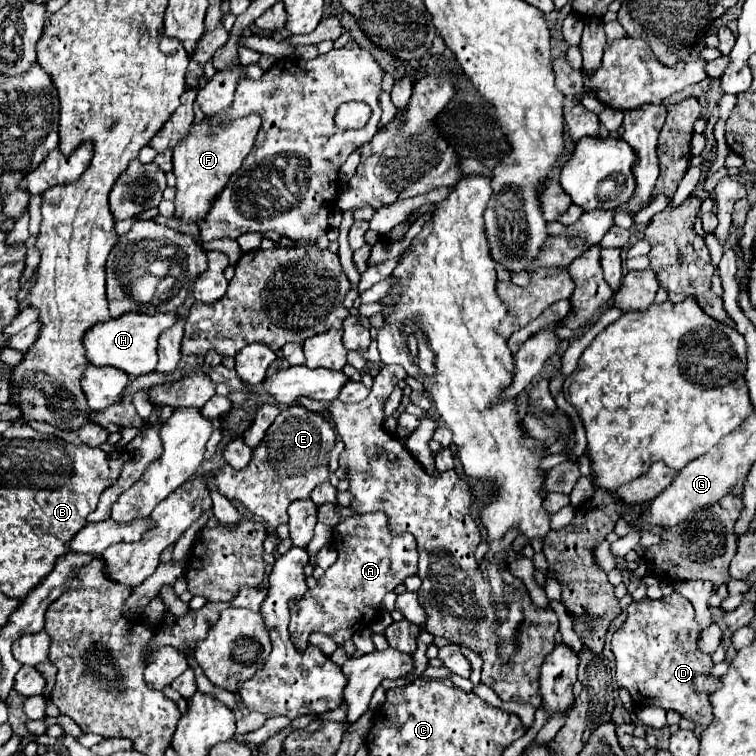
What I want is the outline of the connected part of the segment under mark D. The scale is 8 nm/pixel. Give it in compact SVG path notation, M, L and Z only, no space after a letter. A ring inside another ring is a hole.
M673 591L661 599L643 597L641 601L633 601L627 608L627 621L613 633L611 651L615 655L615 673L617 685L629 691L631 699L637 703L639 709L657 705L667 711L677 711L683 719L689 719L701 727L711 725L711 693L719 689L719 677L711 677L713 661L711 655L699 651L697 637L701 633L699 623L695 621L695 609L689 599L681 593Z

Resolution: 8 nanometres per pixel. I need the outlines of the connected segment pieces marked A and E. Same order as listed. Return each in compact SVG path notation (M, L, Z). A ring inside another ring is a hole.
M383 513L351 515L333 527L331 545L337 549L337 561L323 573L315 589L309 589L303 599L291 603L289 633L293 645L307 649L309 635L319 631L329 635L337 647L343 647L363 625L369 625L381 611L381 601L389 591L395 591L407 577L417 575L417 543L413 535L391 535Z
M301 407L285 409L277 415L273 425L267 429L263 441L255 447L251 463L235 471L229 465L215 473L215 483L221 495L237 499L255 517L271 527L287 523L287 507L295 499L305 499L323 481L329 479L329 453L335 445L335 431L331 423Z

